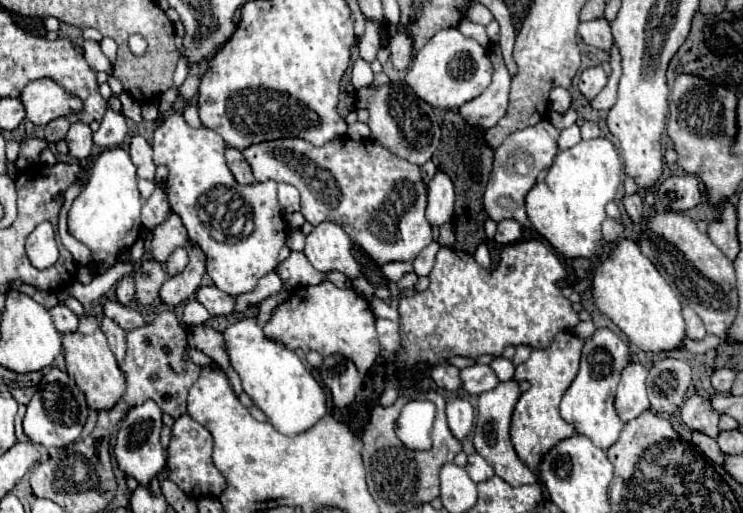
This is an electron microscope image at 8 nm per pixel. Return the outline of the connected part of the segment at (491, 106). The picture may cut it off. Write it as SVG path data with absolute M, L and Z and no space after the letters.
M492 43L488 47L490 61L494 65L494 75L492 83L472 101L464 103L458 113L466 119L466 123L480 127L480 129L490 129L506 115L508 107L508 89L510 89L510 73L504 65L500 45Z

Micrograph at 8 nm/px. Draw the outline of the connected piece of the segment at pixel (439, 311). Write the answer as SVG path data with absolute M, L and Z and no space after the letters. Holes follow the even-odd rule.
M542 239L518 241L514 245L508 245L502 253L502 263L499 263L494 271L480 267L474 261L474 257L468 253L458 253L450 247L440 247L434 269L430 271L430 287L422 293L414 293L410 297L400 299L398 323L400 323L402 349L394 353L390 363L396 379L402 385L406 383L410 387L418 375L424 375L428 367L438 363L438 353L480 357L484 353L500 355L508 345L514 345L514 347L526 345L530 349L548 347L548 343L552 343L556 333L572 331L580 323L578 311L572 309L570 299L566 299L558 289L558 281L562 281L566 275L568 275L568 269L564 259ZM418 363L424 363L426 367L422 371L414 369Z

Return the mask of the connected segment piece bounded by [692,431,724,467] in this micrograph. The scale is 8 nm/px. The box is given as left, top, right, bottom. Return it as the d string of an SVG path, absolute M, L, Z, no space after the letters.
M692 431L692 443L698 445L702 449L702 453L706 453L714 463L718 463L718 466L724 466L724 455L722 455L716 439L712 439L700 431Z

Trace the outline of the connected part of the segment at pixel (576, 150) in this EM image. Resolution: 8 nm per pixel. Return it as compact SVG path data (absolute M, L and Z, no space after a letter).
M606 137L580 141L560 151L544 177L526 195L526 211L532 227L566 259L592 257L600 241L600 225L606 219L606 203L614 201L620 187L622 163L612 141Z

